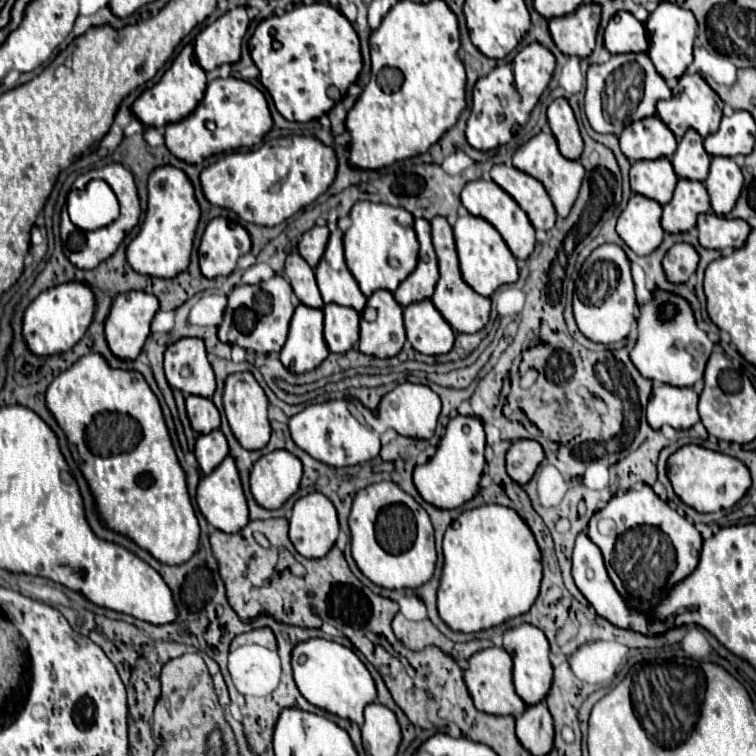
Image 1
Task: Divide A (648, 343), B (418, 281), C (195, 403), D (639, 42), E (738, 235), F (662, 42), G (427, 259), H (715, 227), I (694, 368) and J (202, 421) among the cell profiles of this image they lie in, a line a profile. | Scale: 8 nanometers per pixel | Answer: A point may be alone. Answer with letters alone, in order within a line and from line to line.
A I
B G
C J
D
E H
F

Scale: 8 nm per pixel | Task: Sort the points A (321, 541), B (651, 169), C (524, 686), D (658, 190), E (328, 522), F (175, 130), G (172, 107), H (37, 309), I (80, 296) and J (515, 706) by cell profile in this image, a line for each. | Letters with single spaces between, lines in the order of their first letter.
A E
B D
C
F
G
H I
J

